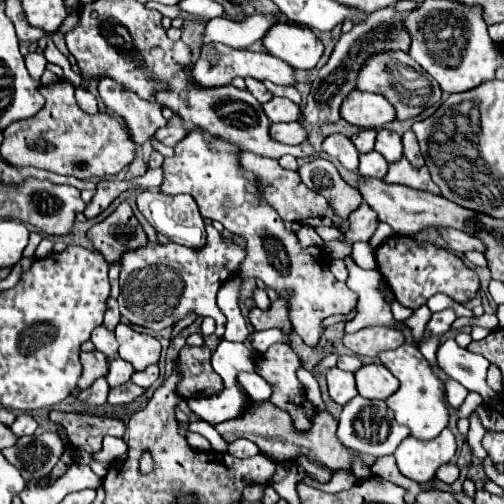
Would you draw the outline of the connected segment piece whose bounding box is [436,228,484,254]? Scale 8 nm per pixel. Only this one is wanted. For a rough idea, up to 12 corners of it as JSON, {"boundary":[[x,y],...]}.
{"boundary":[[436,228],[454,252],[478,250],[484,244],[466,232]]}

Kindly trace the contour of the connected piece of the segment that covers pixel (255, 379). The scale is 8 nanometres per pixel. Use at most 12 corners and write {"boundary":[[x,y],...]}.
{"boundary":[[240,374],[250,398],[270,400],[272,386],[262,376]]}

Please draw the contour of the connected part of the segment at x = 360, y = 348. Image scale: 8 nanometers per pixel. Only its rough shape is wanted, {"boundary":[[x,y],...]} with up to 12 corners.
{"boundary":[[362,328],[344,334],[344,346],[358,356],[376,358],[402,346],[394,328]]}

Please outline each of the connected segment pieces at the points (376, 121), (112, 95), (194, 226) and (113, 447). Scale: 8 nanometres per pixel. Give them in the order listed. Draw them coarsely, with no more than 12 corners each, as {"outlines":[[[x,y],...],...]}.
{"outlines":[[[352,90],[340,114],[360,128],[396,118],[384,96]],[[110,78],[98,84],[106,108],[120,116],[136,144],[168,120]],[[144,190],[138,210],[168,240],[202,248],[204,220],[188,194]],[[104,438],[102,450],[92,454],[94,462],[114,462],[126,452],[126,442]]]}

